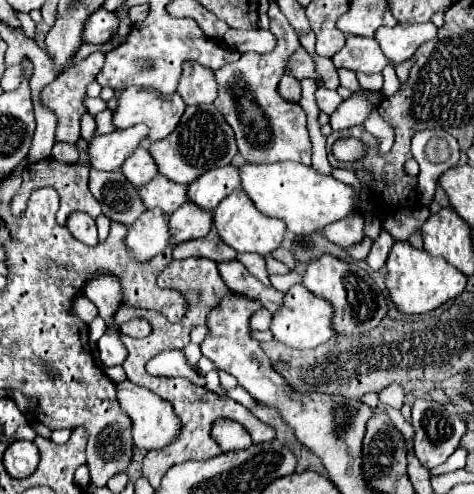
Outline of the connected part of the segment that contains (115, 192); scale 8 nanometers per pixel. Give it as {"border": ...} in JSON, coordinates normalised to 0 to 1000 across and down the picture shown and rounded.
{"border":[[[192,340],[188,385],[209,405],[217,433],[243,449],[272,457],[306,425],[302,405],[293,405],[293,385],[268,368],[255,344],[213,348]]]}

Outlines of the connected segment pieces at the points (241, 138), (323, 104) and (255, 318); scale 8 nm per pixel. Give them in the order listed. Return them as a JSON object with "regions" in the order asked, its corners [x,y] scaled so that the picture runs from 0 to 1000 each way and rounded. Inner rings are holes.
{"regions":[[[[568,8],[568,61],[584,71],[584,97],[568,109],[513,109],[500,126],[475,130],[454,146],[462,174],[462,194],[454,198],[454,219],[475,235],[475,243],[496,263],[504,312],[521,328],[597,328],[622,324],[635,332],[656,332],[656,283],[648,267],[648,239],[631,211],[610,211],[584,186],[589,162],[597,158],[597,130],[605,113],[631,97],[631,77],[618,65],[610,40],[589,20],[586,8]]],[[[669,174],[669,215],[673,215],[673,223],[681,223],[681,227],[690,227],[690,231],[698,231],[698,227],[707,227],[711,223],[711,215],[724,206],[724,198],[711,190],[711,186],[703,186],[703,182],[686,182],[686,178],[677,178],[677,174]]],[[[559,623],[542,628],[542,632],[530,640],[530,664],[534,664],[534,668],[568,668],[568,660],[572,660],[572,636],[568,636]]]]}

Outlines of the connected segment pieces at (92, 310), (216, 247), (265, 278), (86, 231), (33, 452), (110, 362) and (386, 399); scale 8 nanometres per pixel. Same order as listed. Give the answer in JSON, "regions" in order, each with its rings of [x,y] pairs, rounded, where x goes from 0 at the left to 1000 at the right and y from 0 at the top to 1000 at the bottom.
{"regions":[[[[167,595],[154,611],[150,611],[150,636],[167,648],[175,648],[179,656],[188,656],[200,640],[205,640],[205,623],[200,615],[179,599],[179,595]]],[[[449,462],[437,478],[420,486],[399,486],[395,494],[376,494],[365,500],[363,520],[367,524],[386,526],[399,518],[428,518],[454,530],[475,530],[475,526],[496,522],[496,506],[479,502],[479,494],[462,486],[462,474]]],[[[500,514],[500,526],[504,530],[513,530],[517,538],[521,538],[521,547],[542,563],[542,567],[551,567],[559,579],[572,579],[572,571],[568,571],[568,555],[563,555],[563,543],[559,543],[559,522],[555,518],[546,518],[546,514]]],[[[154,429],[146,441],[141,441],[141,462],[150,466],[150,474],[171,486],[175,494],[184,498],[205,496],[205,462],[200,462],[200,445],[179,433],[179,429]]],[[[53,891],[27,895],[11,911],[6,939],[27,968],[57,968],[82,943],[82,911],[70,895],[53,895]]],[[[226,664],[217,684],[209,688],[205,704],[209,704],[209,717],[213,717],[217,741],[251,741],[268,725],[268,709],[264,709],[259,696],[251,696],[251,680],[243,676],[238,664]]],[[[821,777],[816,785],[808,785],[808,794],[800,794],[800,810],[812,822],[829,822],[829,826],[846,826],[850,822],[850,785],[842,777]]]]}

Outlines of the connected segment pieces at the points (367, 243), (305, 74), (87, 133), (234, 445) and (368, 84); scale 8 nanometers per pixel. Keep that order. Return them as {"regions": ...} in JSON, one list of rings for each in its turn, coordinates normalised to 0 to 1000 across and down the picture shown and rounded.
{"regions":[[[[766,482],[766,490],[762,494],[753,494],[753,498],[745,498],[732,514],[736,514],[736,522],[770,522],[774,514],[778,514],[778,506],[783,506],[783,486],[778,482]]],[[[631,97],[631,101],[614,113],[605,142],[610,142],[627,162],[639,162],[639,158],[665,158],[669,170],[673,170],[673,158],[669,158],[665,138],[660,138],[660,121],[656,121],[656,113],[643,105],[643,97]]],[[[175,231],[171,239],[171,277],[190,291],[198,277],[198,263],[203,259],[200,239],[190,231]]],[[[454,850],[445,862],[445,887],[466,903],[470,915],[517,911],[534,899],[521,870],[508,858],[496,858],[496,850]]],[[[753,146],[757,170],[770,170],[770,178],[804,178],[808,174],[808,154],[804,150],[770,150]]]]}

